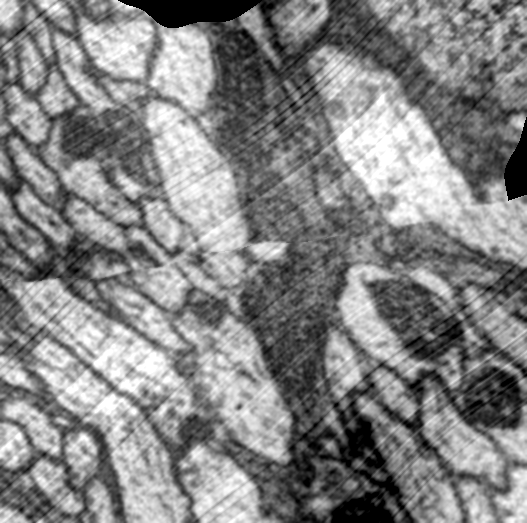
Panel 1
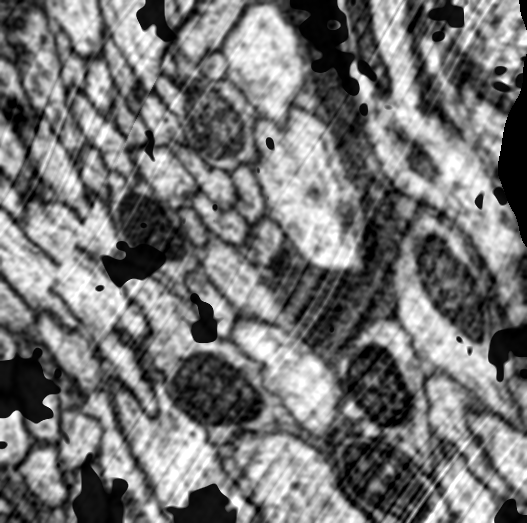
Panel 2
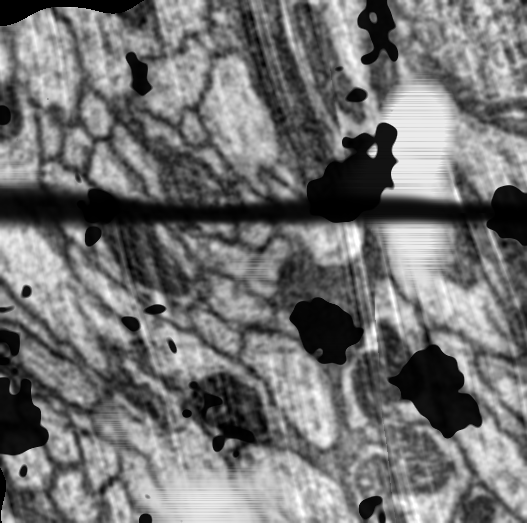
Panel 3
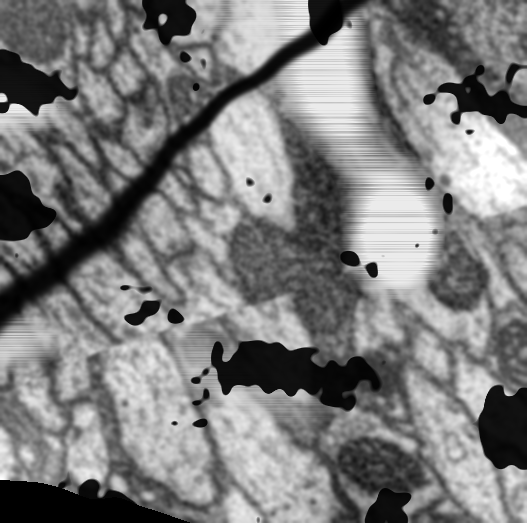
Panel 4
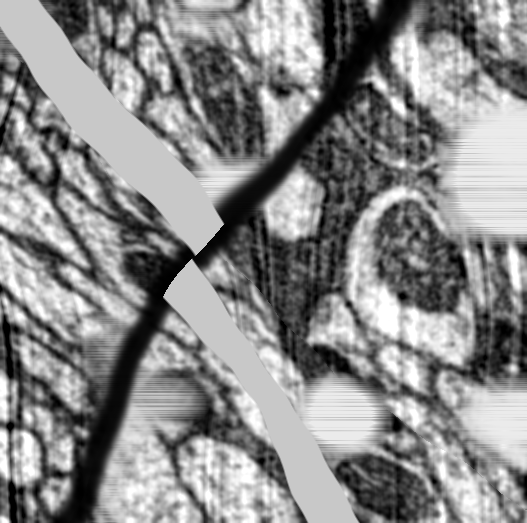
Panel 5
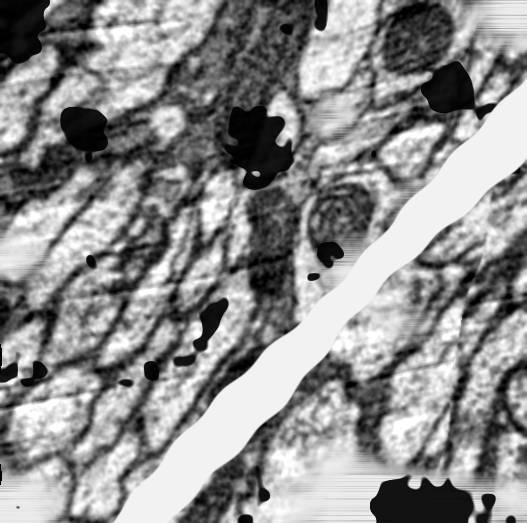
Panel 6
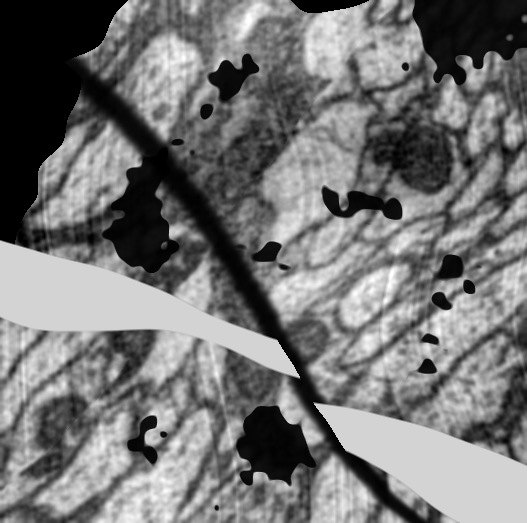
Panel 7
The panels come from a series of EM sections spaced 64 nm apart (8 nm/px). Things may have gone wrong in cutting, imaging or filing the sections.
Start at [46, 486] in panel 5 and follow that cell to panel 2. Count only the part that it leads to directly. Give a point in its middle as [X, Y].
[41, 469]

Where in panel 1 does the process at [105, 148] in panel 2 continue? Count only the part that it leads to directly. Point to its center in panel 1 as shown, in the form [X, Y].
[23, 113]

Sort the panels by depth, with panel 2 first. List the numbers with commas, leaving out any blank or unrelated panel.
2, 3, 5, 4, 1, 7, 6

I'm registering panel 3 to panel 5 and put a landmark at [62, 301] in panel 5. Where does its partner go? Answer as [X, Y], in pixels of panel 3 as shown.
[38, 265]

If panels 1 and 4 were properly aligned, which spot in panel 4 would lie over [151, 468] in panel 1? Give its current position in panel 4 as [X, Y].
[153, 384]

